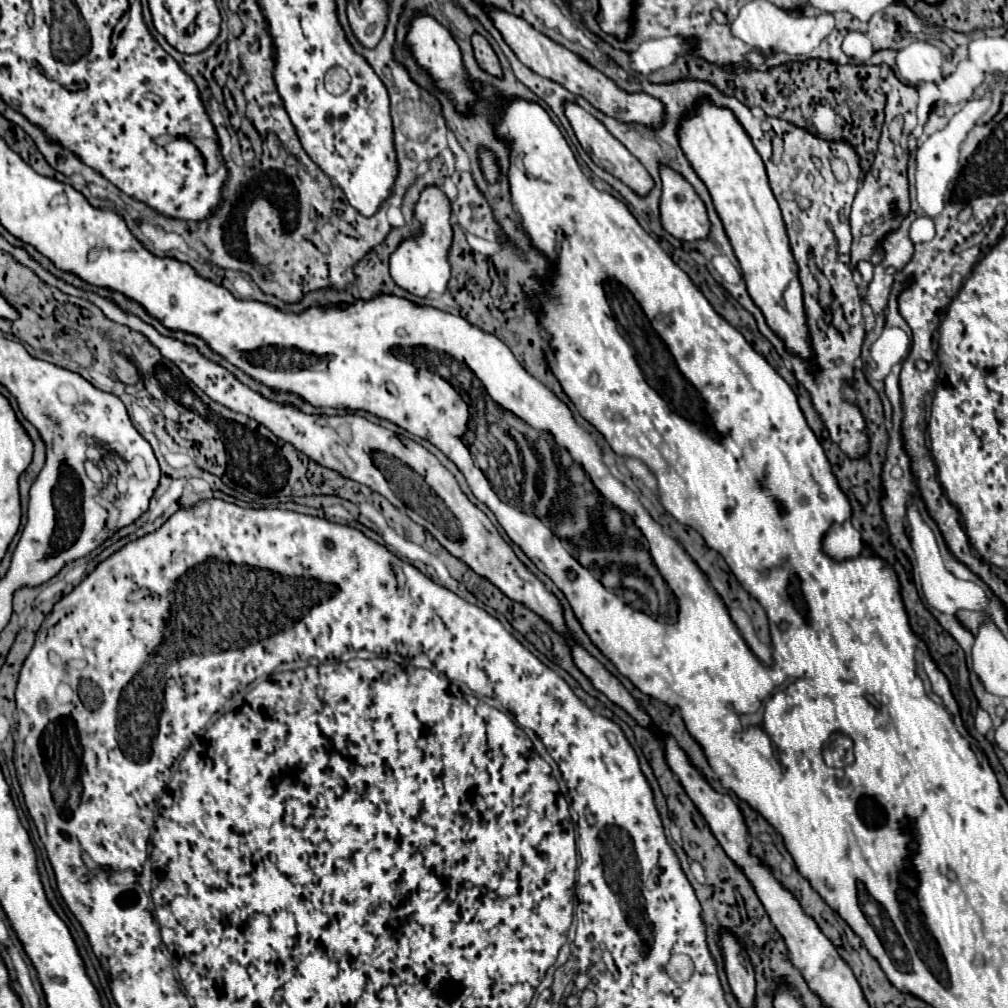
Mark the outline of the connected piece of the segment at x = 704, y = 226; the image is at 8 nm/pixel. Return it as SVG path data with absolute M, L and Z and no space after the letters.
M662 168L662 226L678 240L700 240L710 232L706 208L694 188L674 170Z

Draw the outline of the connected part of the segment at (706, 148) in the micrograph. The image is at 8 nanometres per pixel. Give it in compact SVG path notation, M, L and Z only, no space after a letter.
M702 100L702 104L694 108L694 116L682 124L682 150L712 196L714 208L742 266L750 298L764 312L768 326L786 340L790 352L810 356L810 336L806 336L798 266L794 264L782 214L770 192L762 158L754 150L752 140L746 136L738 120L734 120L730 110L714 108L710 100Z

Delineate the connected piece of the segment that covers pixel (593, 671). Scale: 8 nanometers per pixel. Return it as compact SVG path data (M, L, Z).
M570 638L570 644L574 648L574 662L576 666L590 678L594 688L604 692L614 704L624 708L640 726L650 726L650 716L638 706L638 702L630 696L630 692L620 684L616 676L612 676L596 658L592 658L582 646L574 644Z

